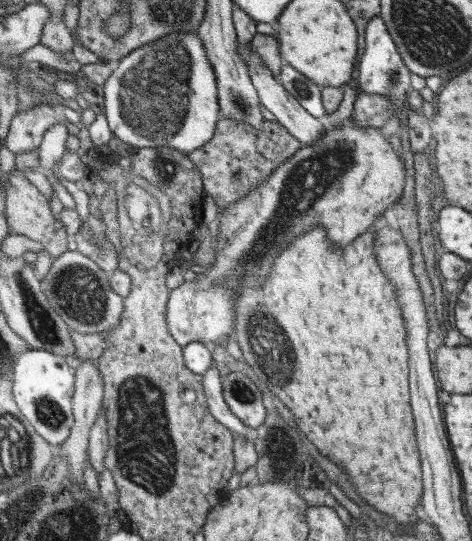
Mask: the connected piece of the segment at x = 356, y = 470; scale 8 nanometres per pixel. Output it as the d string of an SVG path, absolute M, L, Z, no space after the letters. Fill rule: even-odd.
M375 224L349 246L333 246L323 228L299 236L277 256L263 288L241 288L234 302L235 337L250 372L265 380L278 403L293 410L299 428L323 454L335 454L329 458L349 472L365 501L397 523L409 524L419 520L417 504L423 496L423 468L409 392L407 322L397 300L397 288L379 266L375 250L377 227Z

